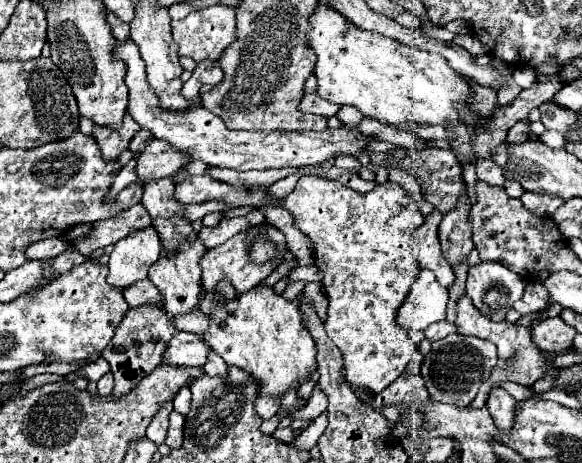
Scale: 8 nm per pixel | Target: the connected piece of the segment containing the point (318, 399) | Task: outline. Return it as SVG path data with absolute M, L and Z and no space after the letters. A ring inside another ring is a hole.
M314 390L312 392L312 398L308 400L308 406L302 408L302 410L296 410L296 412L290 412L288 418L290 420L304 420L304 418L316 418L320 412L324 412L328 406L328 398L324 396L322 390Z

